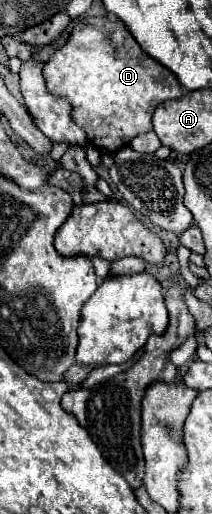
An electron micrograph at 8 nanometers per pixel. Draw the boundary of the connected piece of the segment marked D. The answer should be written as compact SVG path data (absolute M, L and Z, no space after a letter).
M86 17L78 21L68 37L68 41L56 49L50 61L42 69L44 81L50 95L64 97L72 105L72 121L86 131L88 141L96 149L104 149L104 153L120 151L122 147L130 145L130 141L140 135L152 131L152 113L158 103L168 99L178 99L184 95L178 79L164 69L156 59L146 55L136 39L130 35L126 25L120 19L110 21L108 17Z

